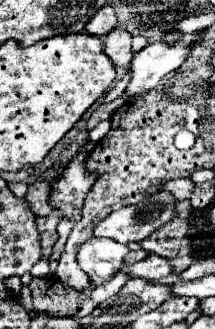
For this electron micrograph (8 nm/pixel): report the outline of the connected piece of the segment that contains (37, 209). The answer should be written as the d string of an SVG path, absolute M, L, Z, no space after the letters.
M37 181L37 183L29 185L25 201L37 217L49 215L53 211L53 207L49 205L49 191L51 191L51 183L47 183L47 181Z

